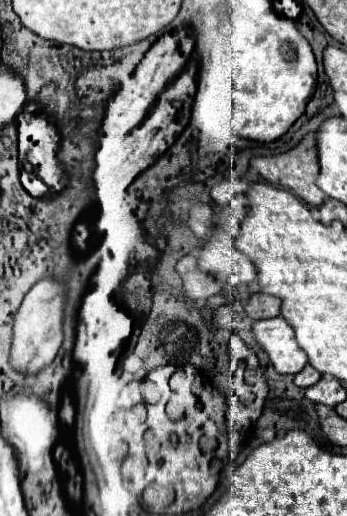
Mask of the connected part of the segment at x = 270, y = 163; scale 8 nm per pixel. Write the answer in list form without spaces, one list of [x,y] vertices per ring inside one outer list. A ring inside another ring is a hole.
[[[306,135],[302,139],[302,143],[288,151],[288,153],[282,153],[282,155],[270,155],[270,157],[254,157],[250,161],[250,167],[256,169],[260,173],[260,177],[264,181],[268,181],[270,185],[276,185],[276,187],[286,187],[290,191],[296,193],[296,197],[304,199],[308,205],[312,207],[320,207],[328,197],[324,191],[318,189],[316,185],[316,179],[318,179],[318,171],[320,171],[320,165],[318,165],[318,151],[316,151],[316,139],[312,139],[312,135]]]

